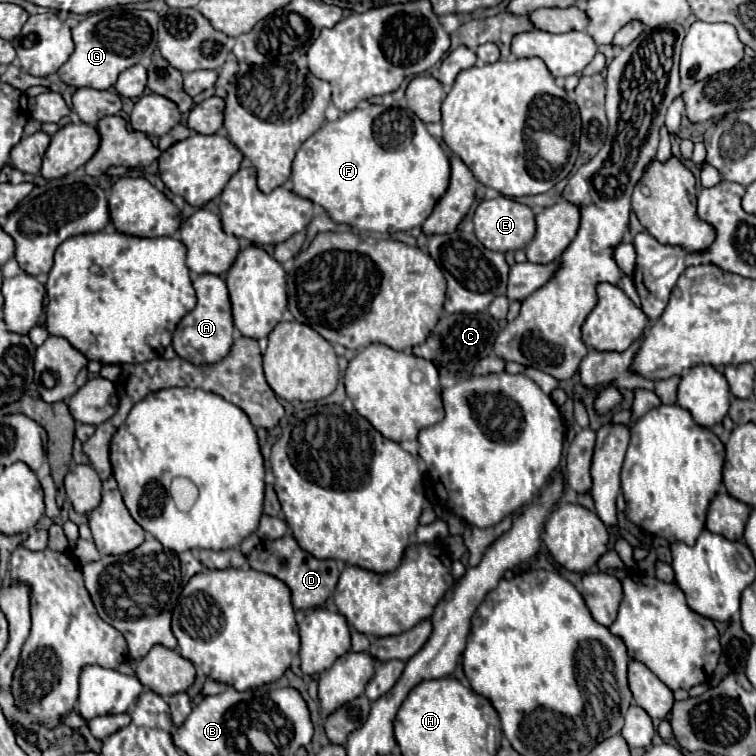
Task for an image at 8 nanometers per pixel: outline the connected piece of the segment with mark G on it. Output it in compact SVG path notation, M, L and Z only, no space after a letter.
M112 8L90 14L78 26L72 28L72 38L76 50L68 58L68 62L58 70L62 82L82 88L90 86L96 90L108 90L116 84L120 72L126 68L146 60L158 46L156 32L158 32L160 16L154 10L124 10Z

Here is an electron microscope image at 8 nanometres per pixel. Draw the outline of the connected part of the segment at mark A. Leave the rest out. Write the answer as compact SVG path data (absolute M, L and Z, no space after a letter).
M204 274L194 278L194 290L198 296L196 308L180 320L174 332L172 346L180 358L192 364L212 364L216 360L222 360L228 354L228 348L232 346L234 326L232 326L232 314L230 314L228 288L220 276Z

